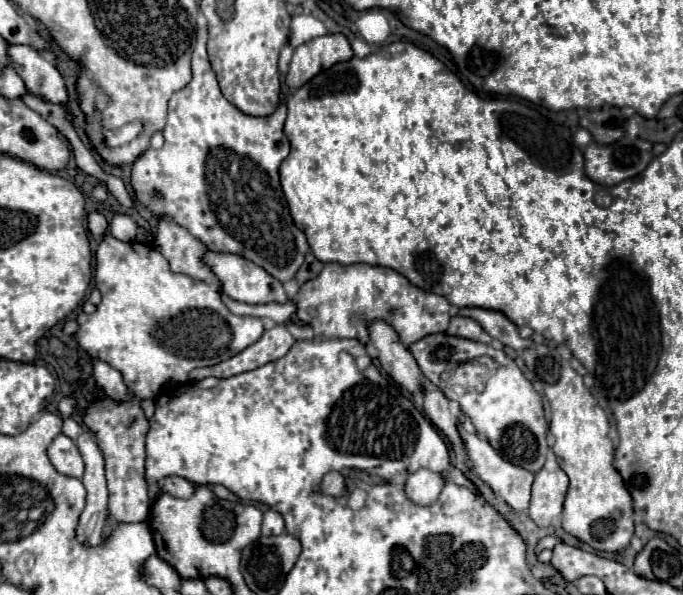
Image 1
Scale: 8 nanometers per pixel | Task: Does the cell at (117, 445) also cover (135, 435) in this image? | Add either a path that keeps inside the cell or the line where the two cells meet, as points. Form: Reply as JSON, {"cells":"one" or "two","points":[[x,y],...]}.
{"cells":"one","points":[[126,440]]}

